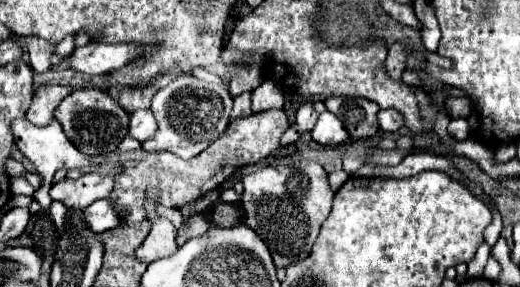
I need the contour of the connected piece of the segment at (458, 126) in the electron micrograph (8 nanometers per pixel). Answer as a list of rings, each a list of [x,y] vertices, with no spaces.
[[[465,118],[451,119],[447,130],[450,135],[458,140],[466,140],[470,134],[468,132],[470,130],[468,120]]]

